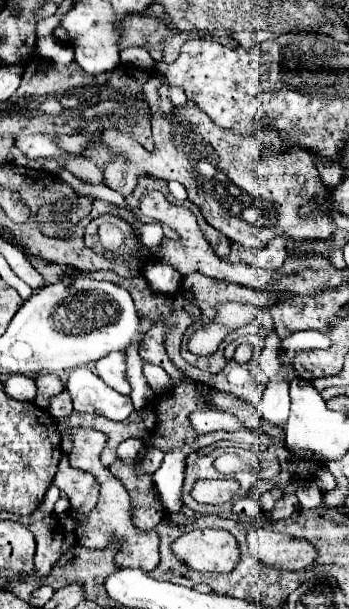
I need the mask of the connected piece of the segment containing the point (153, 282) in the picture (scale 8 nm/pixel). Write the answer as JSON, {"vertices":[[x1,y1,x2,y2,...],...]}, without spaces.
{"vertices":[[149,263,143,267,143,277,147,279,151,291,155,293,177,293,179,283,181,283,181,273,175,271,169,265,163,263]]}

